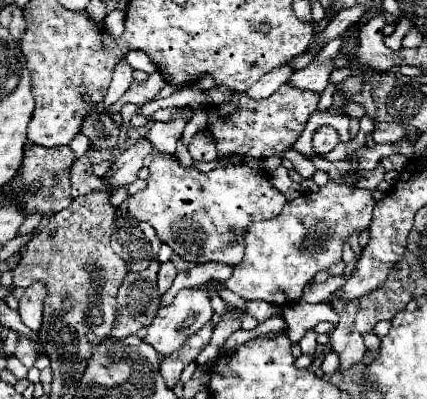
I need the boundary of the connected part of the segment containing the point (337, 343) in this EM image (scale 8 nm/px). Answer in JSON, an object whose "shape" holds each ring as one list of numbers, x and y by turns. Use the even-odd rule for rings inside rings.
{"shape":[[338,301,334,311,340,315,338,327,330,333,330,349,338,355,338,373,344,373,354,363,360,363,366,347,362,335,354,329,354,317,358,313,358,301]]}

